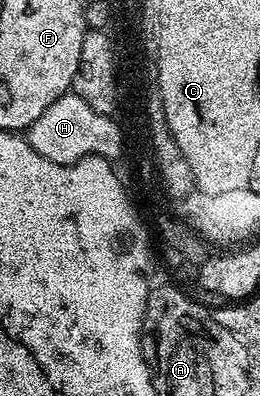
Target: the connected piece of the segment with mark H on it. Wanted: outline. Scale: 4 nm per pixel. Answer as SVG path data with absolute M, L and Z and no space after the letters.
M75 92L63 94L54 100L54 104L50 104L50 108L46 108L46 112L42 112L42 116L38 116L38 120L28 127L26 137L34 152L63 166L73 166L75 162L92 155L118 156L123 148L122 136L114 118L94 112L94 108L90 108L90 104L86 104L86 100Z

